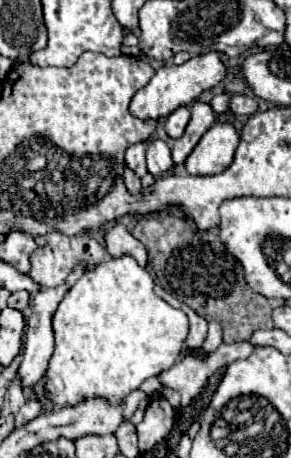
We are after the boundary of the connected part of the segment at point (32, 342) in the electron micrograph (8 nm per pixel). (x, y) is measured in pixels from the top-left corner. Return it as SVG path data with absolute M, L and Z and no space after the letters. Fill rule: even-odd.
M76 265L74 271L68 275L66 283L60 285L60 287L54 287L54 289L40 289L36 295L32 295L32 313L30 317L26 319L26 345L24 345L24 359L20 363L20 383L24 387L34 387L46 373L48 369L48 361L52 357L52 351L54 351L54 329L52 329L52 317L56 313L56 307L58 303L64 299L64 295L68 293L68 289L84 275L84 267L82 265Z

